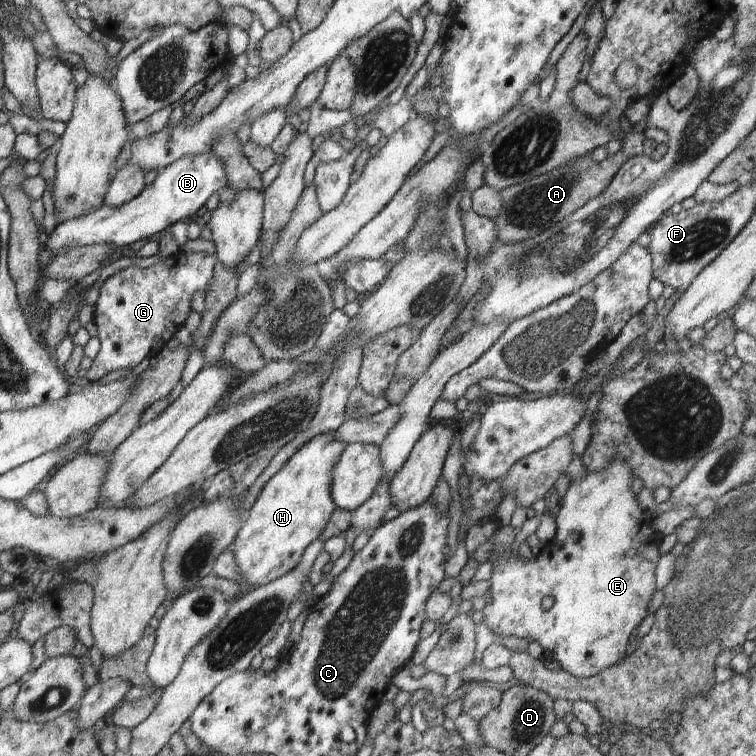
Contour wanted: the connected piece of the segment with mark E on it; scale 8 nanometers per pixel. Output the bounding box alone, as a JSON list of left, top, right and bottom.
[476,458,660,678]

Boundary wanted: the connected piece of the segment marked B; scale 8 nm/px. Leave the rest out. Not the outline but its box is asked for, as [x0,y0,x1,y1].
[46,151,228,254]

